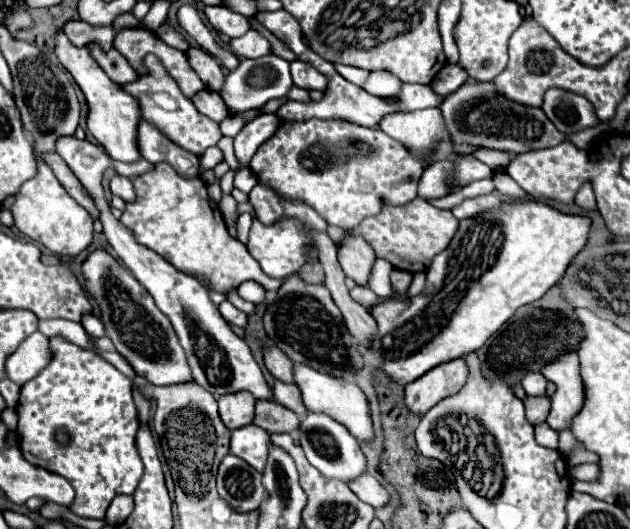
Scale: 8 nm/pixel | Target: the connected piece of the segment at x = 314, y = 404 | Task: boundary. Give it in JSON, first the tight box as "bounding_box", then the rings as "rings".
{"bounding_box":[293,365,373,441],"rings":[[[293,365],[293,379],[295,385],[301,391],[303,397],[303,405],[307,407],[307,411],[319,411],[319,413],[329,413],[329,417],[333,417],[335,421],[341,421],[357,441],[371,441],[373,439],[373,423],[369,417],[369,405],[367,399],[363,395],[363,391],[357,387],[355,381],[343,379],[343,377],[331,377],[327,373],[319,373],[307,365]]]}

